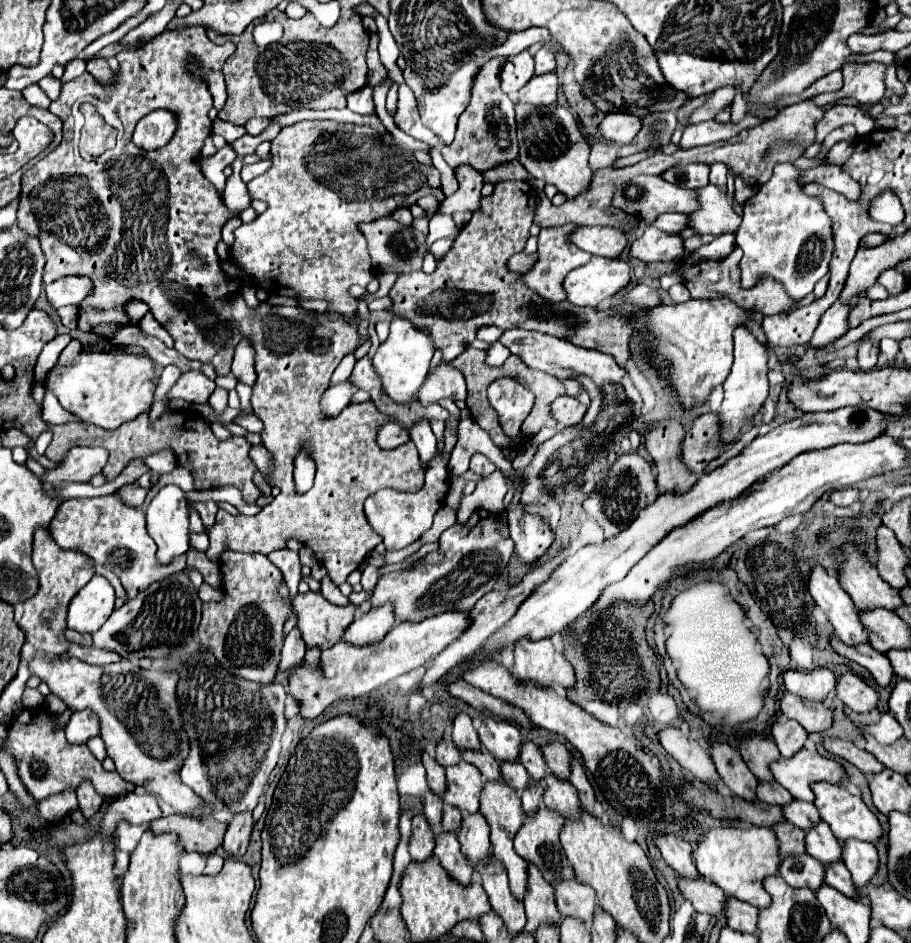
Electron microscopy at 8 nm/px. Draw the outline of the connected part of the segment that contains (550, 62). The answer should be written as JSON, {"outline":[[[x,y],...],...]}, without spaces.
{"outline":[[[541,48],[535,54],[535,74],[545,74],[545,72],[551,72],[553,68],[555,68],[553,52],[547,50],[547,48]]]}

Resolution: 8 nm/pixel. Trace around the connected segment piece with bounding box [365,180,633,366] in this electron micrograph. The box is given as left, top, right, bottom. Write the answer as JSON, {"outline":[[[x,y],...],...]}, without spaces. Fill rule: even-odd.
{"outline":[[[497,182],[493,194],[481,198],[479,210],[475,210],[471,220],[461,228],[453,248],[437,262],[435,272],[425,274],[417,270],[401,274],[389,292],[393,306],[381,312],[367,312],[365,320],[369,326],[381,320],[393,320],[395,316],[405,318],[415,328],[433,336],[433,344],[443,352],[445,362],[457,358],[475,340],[479,326],[489,324],[501,330],[523,328],[559,336],[575,346],[611,354],[619,366],[625,366],[631,356],[629,336],[633,332],[627,322],[629,310],[617,314],[611,310],[575,308],[567,302],[543,302],[543,298],[535,296],[535,292],[527,292],[527,288],[519,284],[519,274],[507,270],[507,260],[515,252],[521,252],[529,238],[535,200],[535,188],[531,186],[529,190],[529,182]]]}

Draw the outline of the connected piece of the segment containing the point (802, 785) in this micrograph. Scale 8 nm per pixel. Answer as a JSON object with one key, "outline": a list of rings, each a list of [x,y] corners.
{"outline":[[[801,748],[799,754],[795,754],[795,758],[791,760],[781,758],[775,764],[771,764],[771,772],[775,780],[793,794],[795,800],[803,802],[815,802],[811,784],[823,780],[829,784],[843,786],[847,778],[847,772],[839,762],[829,760],[807,748]]]}

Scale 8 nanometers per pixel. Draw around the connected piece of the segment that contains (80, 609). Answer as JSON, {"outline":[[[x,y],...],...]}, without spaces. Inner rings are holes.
{"outline":[[[93,576],[71,600],[67,612],[67,628],[77,632],[95,632],[115,604],[113,586],[103,576]]]}

